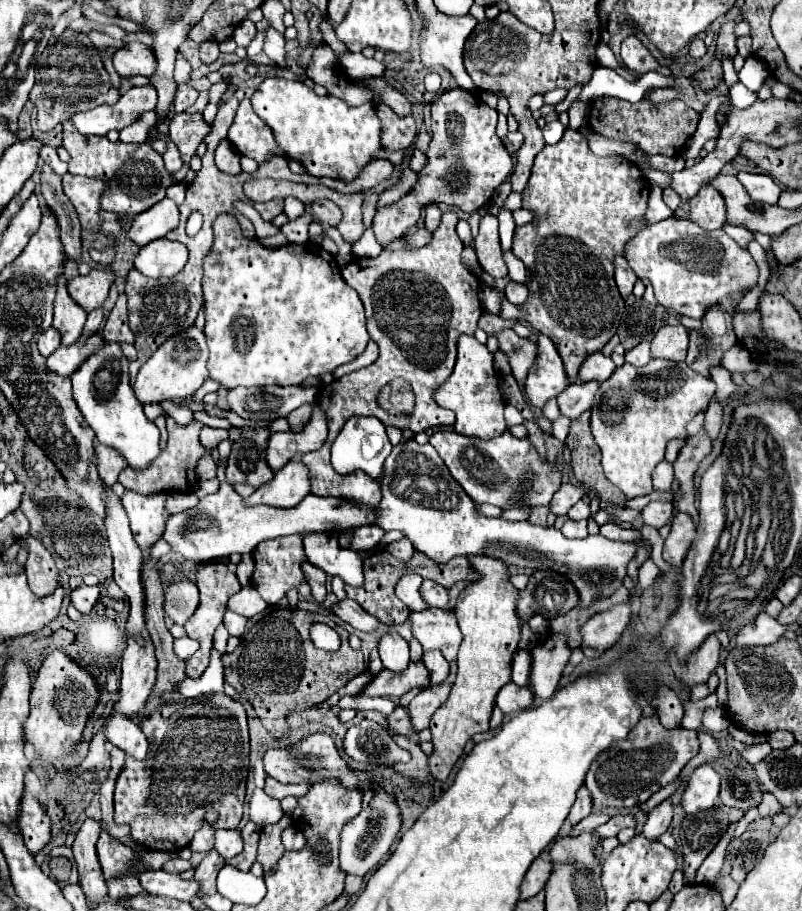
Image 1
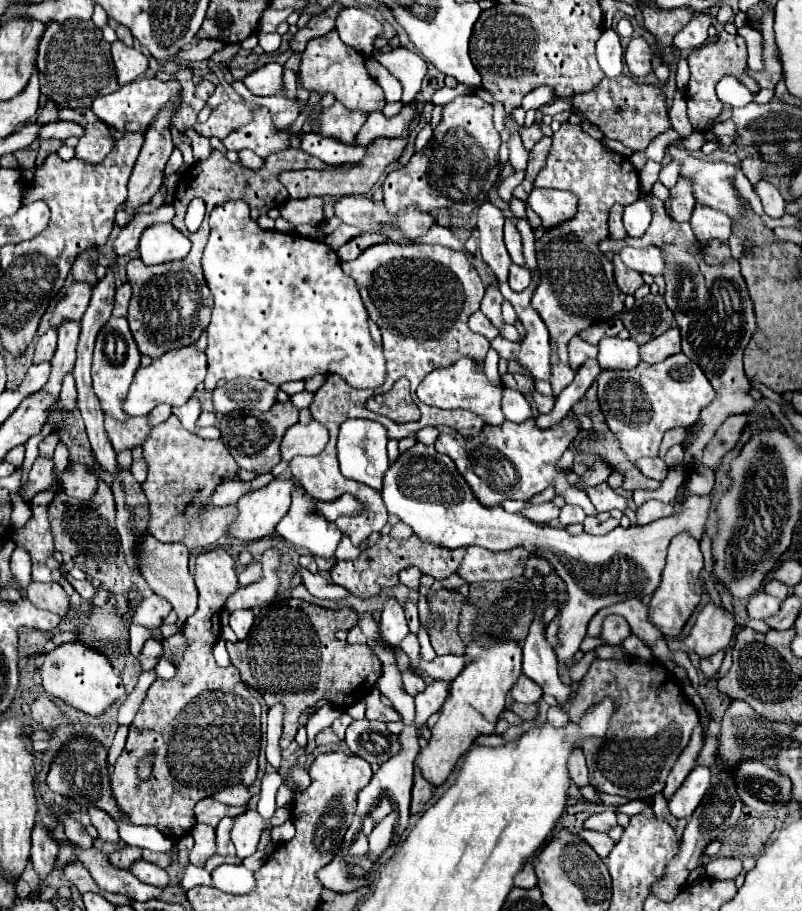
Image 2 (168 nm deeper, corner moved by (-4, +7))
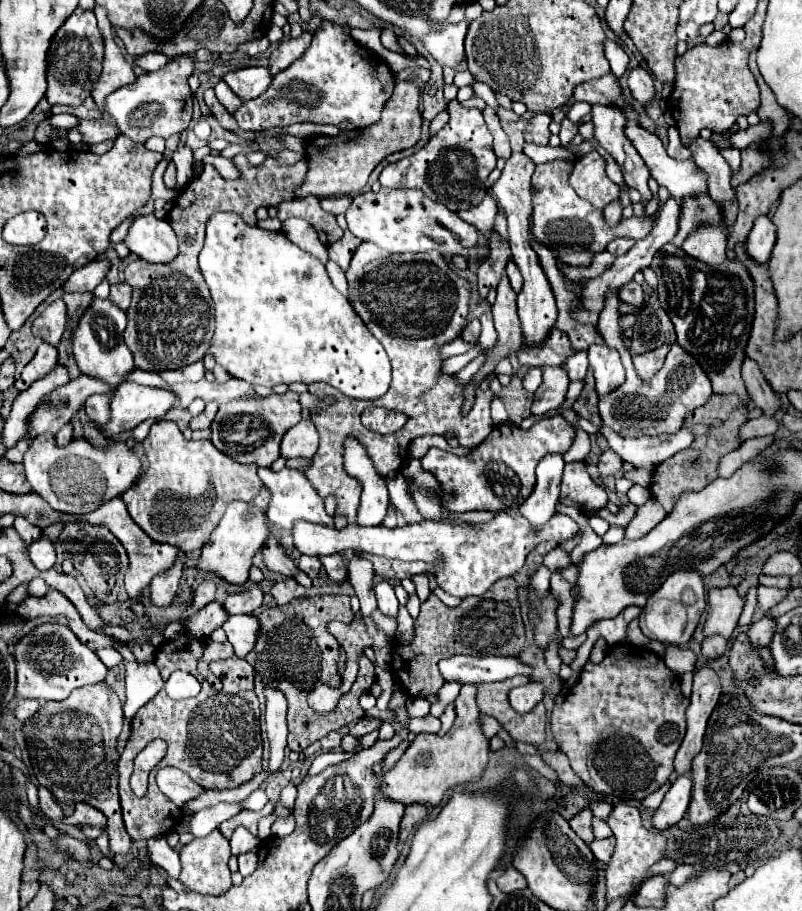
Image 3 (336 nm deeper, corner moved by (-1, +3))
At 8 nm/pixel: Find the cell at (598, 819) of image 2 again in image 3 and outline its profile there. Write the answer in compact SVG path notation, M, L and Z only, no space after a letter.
M585 808L583 812L579 812L569 824L571 824L573 832L579 838L583 838L587 844L591 844L595 840L595 836L593 836L593 812L589 808Z

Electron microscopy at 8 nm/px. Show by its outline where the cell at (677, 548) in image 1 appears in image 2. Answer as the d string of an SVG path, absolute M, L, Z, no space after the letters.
M678 534L668 548L662 582L648 604L650 606L650 622L654 622L654 626L658 626L664 636L680 636L686 620L690 618L694 608L700 604L700 596L702 596L700 570L702 568L704 568L704 560L702 560L700 544L694 538L690 538L688 534Z

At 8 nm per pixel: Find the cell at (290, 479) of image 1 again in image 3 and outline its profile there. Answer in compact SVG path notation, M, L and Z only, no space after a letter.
M231 502L219 526L213 530L209 542L201 548L199 568L209 570L231 584L243 584L249 578L251 558L263 548L269 534L271 534L271 528L267 524L263 508L255 506L253 502Z

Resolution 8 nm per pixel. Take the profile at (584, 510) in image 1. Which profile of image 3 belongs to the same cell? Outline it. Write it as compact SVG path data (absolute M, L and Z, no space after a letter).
M499 514L495 520L485 524L473 524L473 528L465 528L465 524L449 524L449 522L417 522L417 524L405 524L395 530L389 530L385 526L347 526L343 530L327 528L327 526L315 526L309 522L297 522L293 530L293 542L295 548L301 554L309 556L329 556L329 554L343 554L347 550L351 552L363 552L363 554L377 554L387 558L399 558L399 560L425 560L433 564L437 558L443 558L443 566L435 566L435 578L439 586L459 598L467 596L481 596L485 594L497 580L509 578L523 570L527 554L537 546L537 542L543 540L563 540L573 538L577 534L579 526L575 520L563 514L555 514L543 530L539 530L539 538L535 538L535 532L531 530L531 524L527 518L515 514Z

